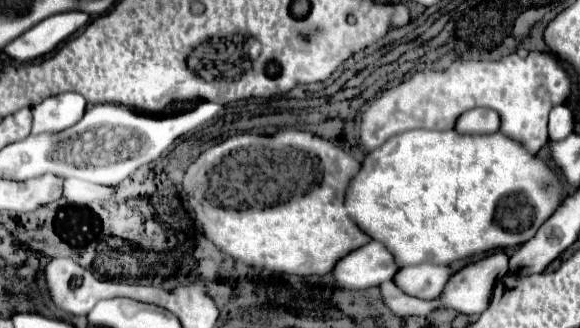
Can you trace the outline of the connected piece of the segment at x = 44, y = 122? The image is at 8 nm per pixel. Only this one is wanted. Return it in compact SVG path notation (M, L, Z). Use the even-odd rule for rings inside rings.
M67 93L67 99L59 99L59 105L33 107L33 135L59 133L73 127L85 115L87 103L79 93Z

